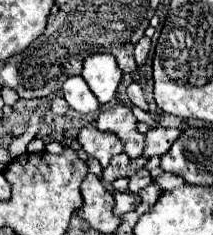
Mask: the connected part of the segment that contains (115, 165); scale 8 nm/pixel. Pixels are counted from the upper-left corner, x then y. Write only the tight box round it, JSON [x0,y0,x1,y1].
[104,153,136,183]

